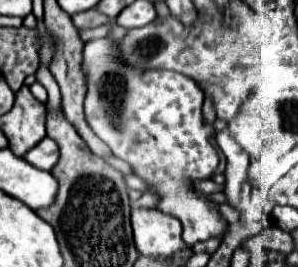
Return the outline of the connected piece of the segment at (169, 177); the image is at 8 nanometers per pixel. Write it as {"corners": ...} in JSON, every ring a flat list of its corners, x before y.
{"corners":[[105,37,85,43,83,75,87,81,87,125,109,145,115,157,127,161,135,173,151,185,151,191,161,195,163,203,157,207,181,221,183,240,187,245,193,246,197,241,207,241,219,235,223,237,227,223,191,181,213,177,219,165,219,155,211,143,213,135,235,141,231,131,226,125,215,134,213,125,203,123,203,91,195,85,195,81,165,69,139,73,137,69,127,67,117,55,113,39]]}

